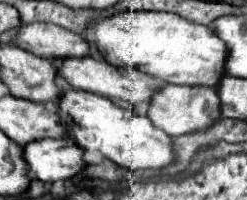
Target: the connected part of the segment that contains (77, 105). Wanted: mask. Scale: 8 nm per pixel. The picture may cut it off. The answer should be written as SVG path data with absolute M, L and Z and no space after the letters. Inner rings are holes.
M69 88L69 90L65 90L63 98L59 100L59 116L61 116L63 124L67 126L69 138L75 138L81 148L97 150L103 156L107 156L109 160L113 160L113 162L117 162L117 164L133 170L133 172L135 170L161 170L161 168L167 168L167 166L171 166L175 162L175 150L173 150L171 136L167 136L165 132L157 130L147 116L139 116L135 110L127 110L127 108L111 102L105 96Z

